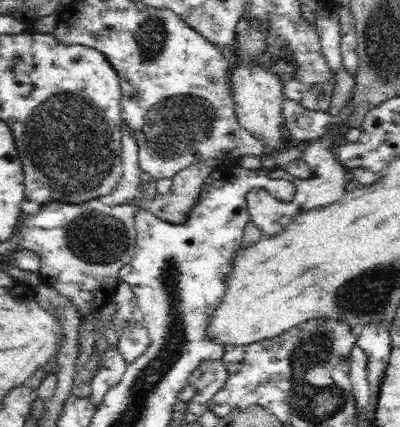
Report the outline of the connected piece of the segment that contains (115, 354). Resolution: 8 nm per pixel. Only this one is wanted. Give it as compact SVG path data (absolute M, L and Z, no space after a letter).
M110 348L100 357L99 370L91 383L91 394L89 397L92 403L98 406L102 403L103 395L110 387L114 387L126 371L125 359L121 357L117 348Z

